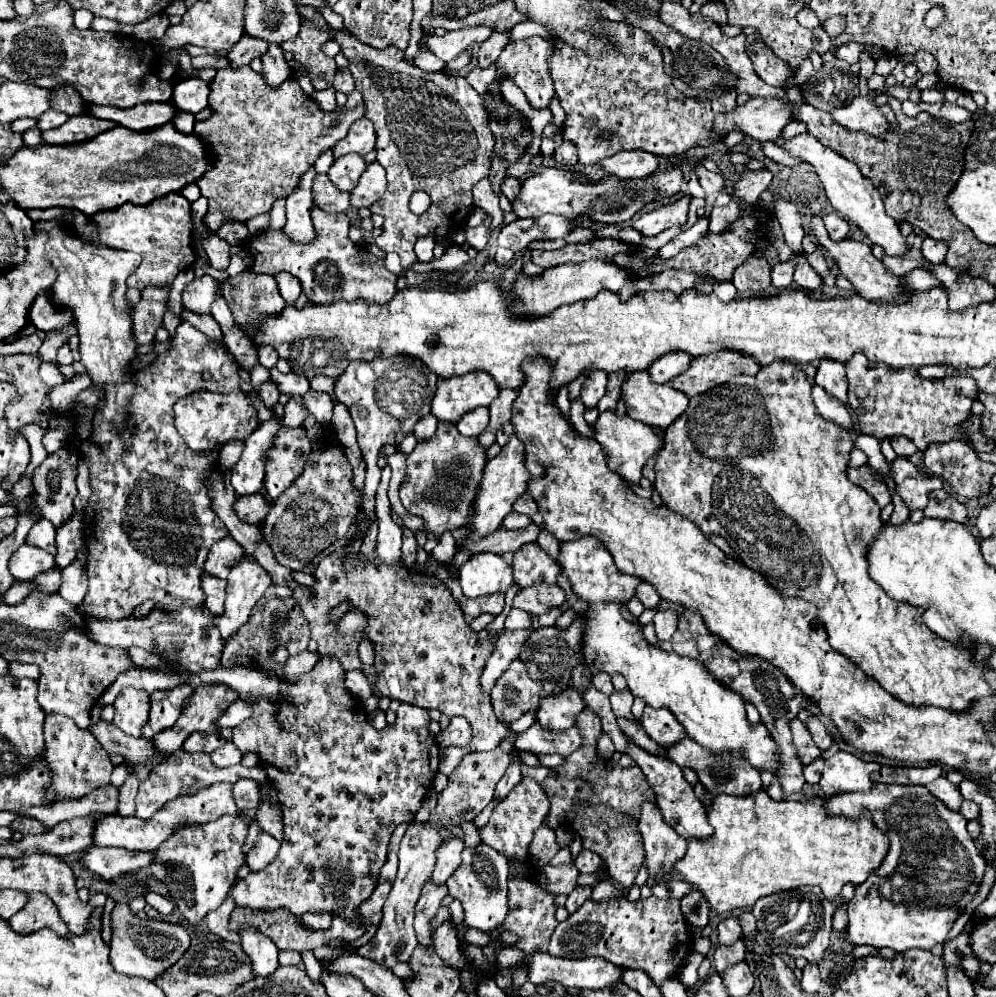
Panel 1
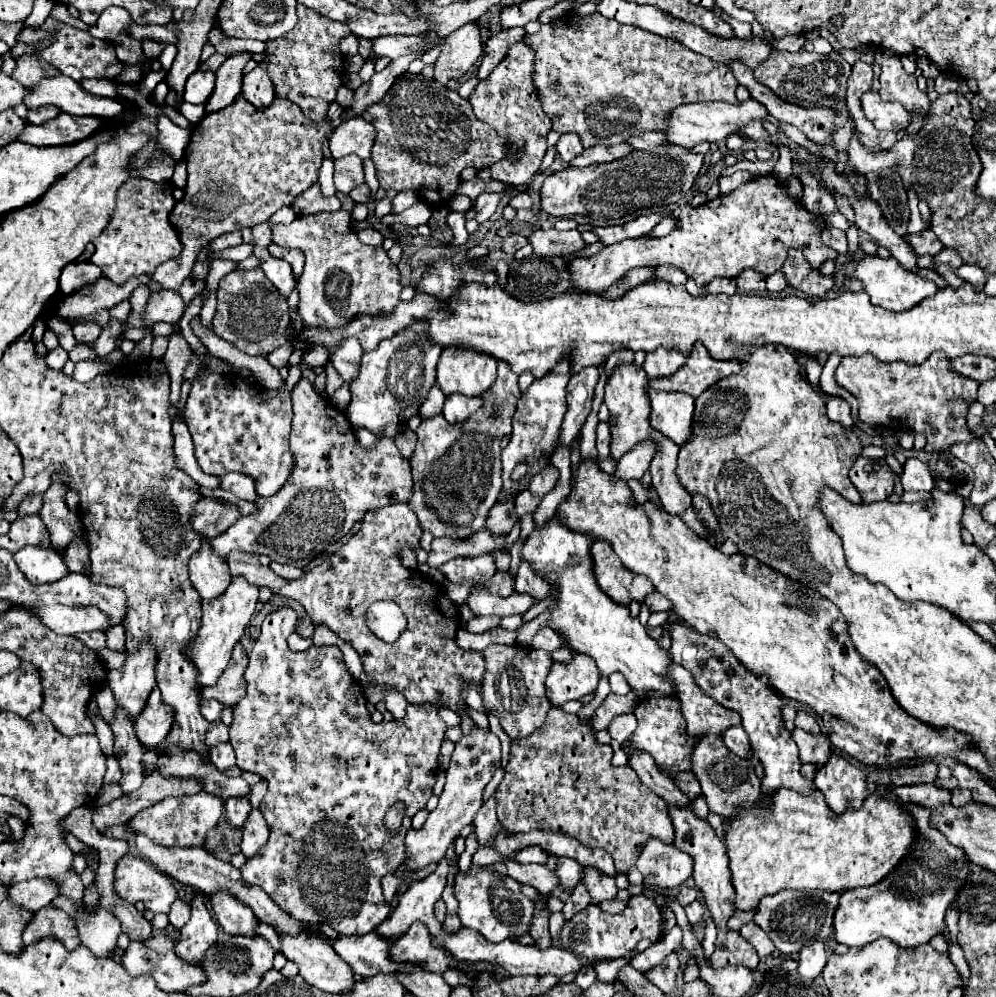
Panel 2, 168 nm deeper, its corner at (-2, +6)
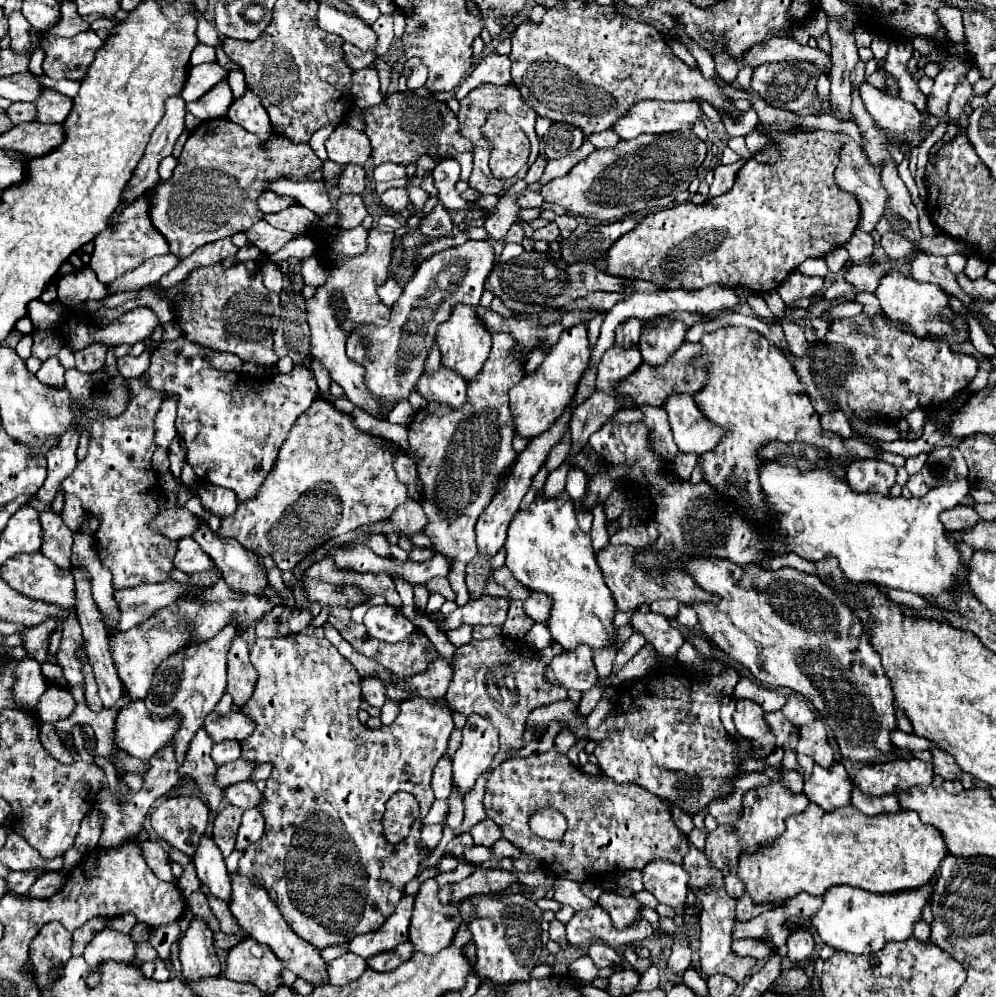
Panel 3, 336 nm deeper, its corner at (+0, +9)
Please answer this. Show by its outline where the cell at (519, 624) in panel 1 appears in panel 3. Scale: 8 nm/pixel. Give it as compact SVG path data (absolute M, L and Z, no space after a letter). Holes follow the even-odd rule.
M461 626L459 630L449 630L447 638L449 638L449 642L453 646L463 646L463 644L467 644L471 640L471 630L473 630L471 626Z

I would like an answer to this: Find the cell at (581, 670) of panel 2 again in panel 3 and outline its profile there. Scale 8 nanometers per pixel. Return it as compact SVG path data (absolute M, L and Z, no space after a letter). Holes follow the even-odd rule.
M579 646L573 652L565 650L561 656L555 656L545 668L545 678L547 682L559 684L565 690L573 688L579 692L587 692L599 680L591 648Z

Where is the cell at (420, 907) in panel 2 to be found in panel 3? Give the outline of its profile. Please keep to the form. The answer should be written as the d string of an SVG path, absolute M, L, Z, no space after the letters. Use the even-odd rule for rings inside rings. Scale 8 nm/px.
M403 896L399 900L395 912L391 914L391 918L387 918L387 922L379 930L355 938L349 944L349 952L355 952L363 958L371 958L379 952L393 950L399 942L405 942L413 904L415 904L415 896Z

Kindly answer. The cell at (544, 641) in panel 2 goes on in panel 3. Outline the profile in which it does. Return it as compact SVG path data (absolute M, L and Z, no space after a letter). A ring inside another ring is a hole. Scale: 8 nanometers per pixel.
M533 624L533 628L525 634L525 642L535 650L543 650L551 646L555 640L551 638L551 632L547 630L545 624Z

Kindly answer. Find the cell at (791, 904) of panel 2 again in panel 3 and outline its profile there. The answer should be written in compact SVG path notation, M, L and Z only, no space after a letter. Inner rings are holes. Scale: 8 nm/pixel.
M797 894L785 904L777 904L775 908L755 916L753 920L739 924L735 922L733 938L761 938L771 940L777 948L783 946L789 934L797 928L811 930L811 918L823 906L821 896Z

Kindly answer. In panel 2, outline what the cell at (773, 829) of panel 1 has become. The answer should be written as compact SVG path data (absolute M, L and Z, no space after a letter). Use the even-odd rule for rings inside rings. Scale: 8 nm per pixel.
M781 789L773 797L773 813L765 819L765 813L753 805L753 809L739 813L725 835L725 847L729 853L729 869L735 887L735 907L743 911L755 911L765 895L775 895L783 889L821 889L821 891L847 891L855 887L869 887L885 879L913 849L915 825L909 811L891 799L869 795L861 811L843 813L837 817L829 813L821 791L801 795L797 791Z

